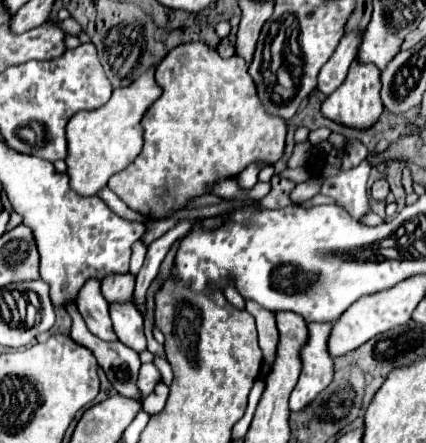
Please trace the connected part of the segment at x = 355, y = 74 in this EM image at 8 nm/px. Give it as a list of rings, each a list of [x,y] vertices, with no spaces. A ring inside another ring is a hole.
[[[356,59],[354,65],[350,65],[350,73],[348,73],[346,81],[332,95],[328,95],[326,101],[322,103],[322,115],[338,121],[342,125],[348,125],[348,127],[366,129],[372,123],[376,123],[380,113],[384,111],[384,105],[380,99],[380,89],[382,89],[380,69],[376,65],[364,65]]]

